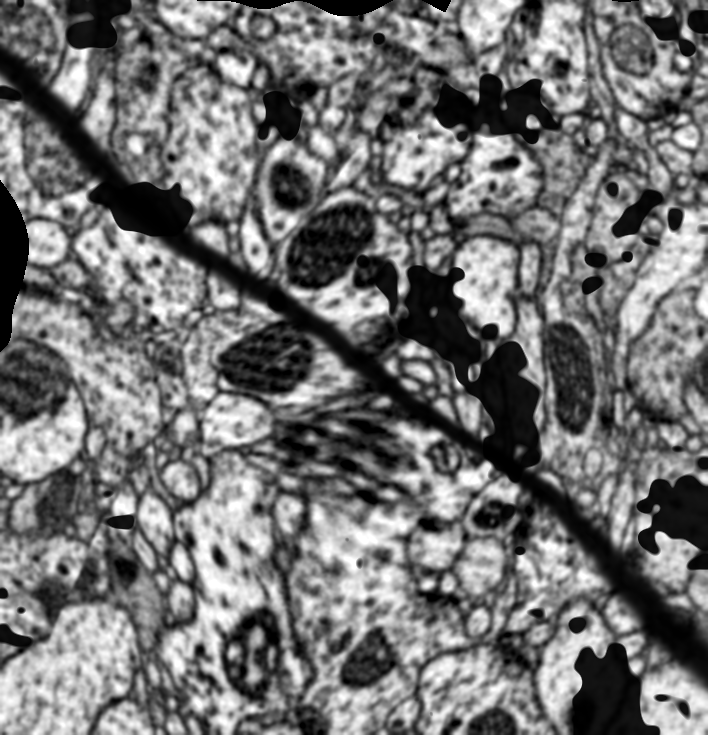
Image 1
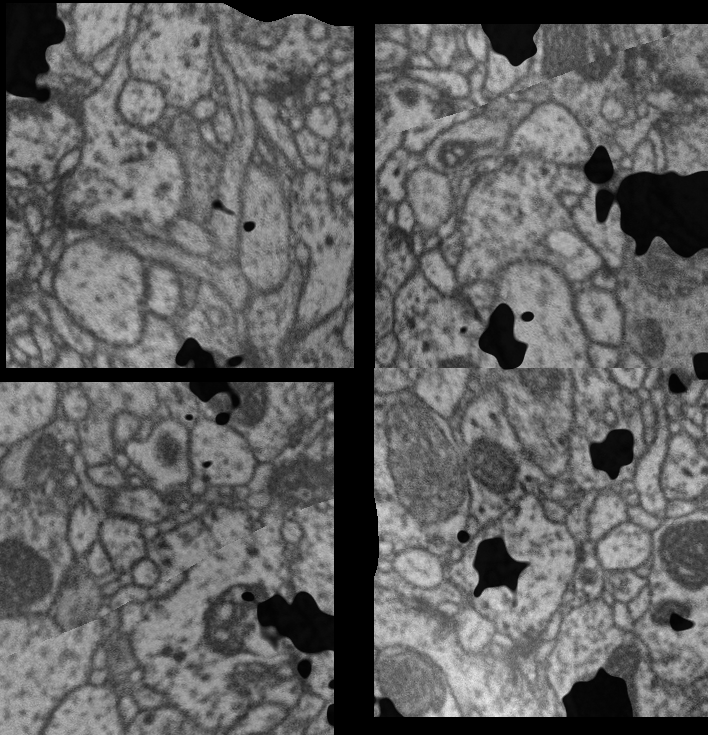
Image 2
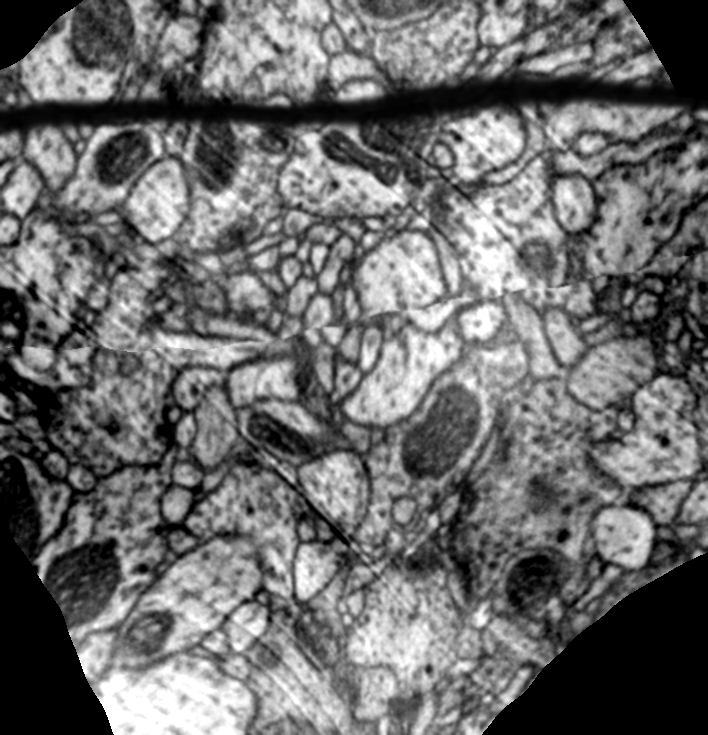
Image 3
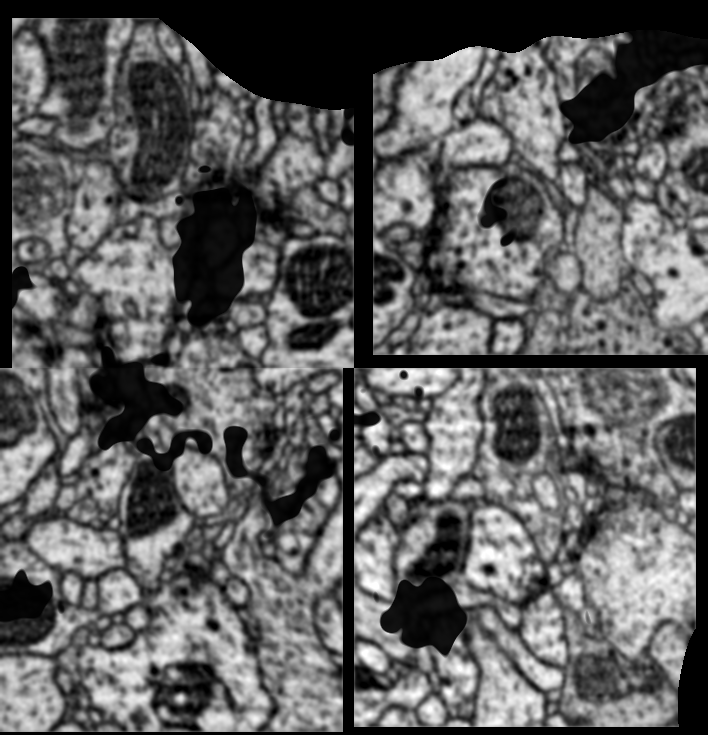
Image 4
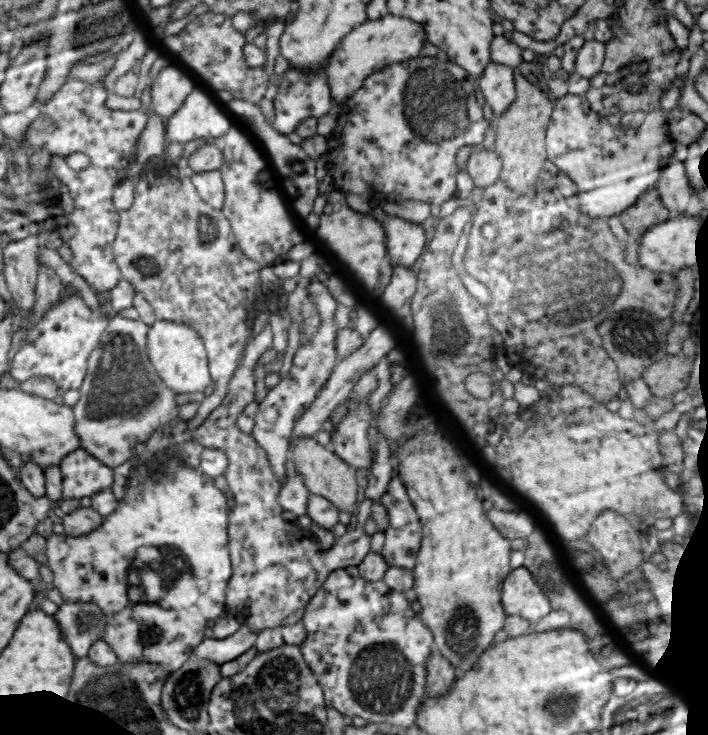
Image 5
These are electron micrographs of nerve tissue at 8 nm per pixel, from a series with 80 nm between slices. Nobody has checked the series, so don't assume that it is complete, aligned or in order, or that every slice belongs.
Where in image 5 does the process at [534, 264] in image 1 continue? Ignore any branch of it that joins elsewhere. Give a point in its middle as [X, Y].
[404, 242]

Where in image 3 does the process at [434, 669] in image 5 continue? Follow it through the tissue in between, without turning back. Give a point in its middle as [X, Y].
[89, 664]

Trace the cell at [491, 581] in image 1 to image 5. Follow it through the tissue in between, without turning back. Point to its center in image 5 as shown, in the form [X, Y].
[323, 474]

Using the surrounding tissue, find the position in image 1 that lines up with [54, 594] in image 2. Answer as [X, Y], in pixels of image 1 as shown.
[115, 587]

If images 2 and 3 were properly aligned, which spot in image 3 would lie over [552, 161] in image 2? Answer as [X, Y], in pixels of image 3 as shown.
[323, 501]

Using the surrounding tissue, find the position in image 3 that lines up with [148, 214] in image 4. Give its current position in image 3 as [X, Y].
[329, 13]

